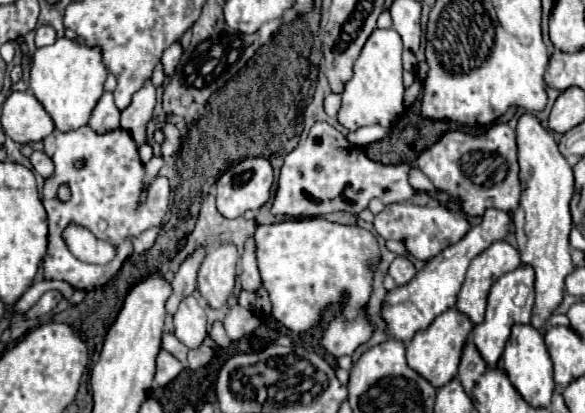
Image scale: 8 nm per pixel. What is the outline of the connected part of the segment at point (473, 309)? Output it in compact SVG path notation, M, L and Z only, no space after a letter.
M494 241L486 251L472 259L462 289L458 293L456 309L464 313L474 325L482 323L486 311L486 297L492 283L520 265L520 253L506 241Z

